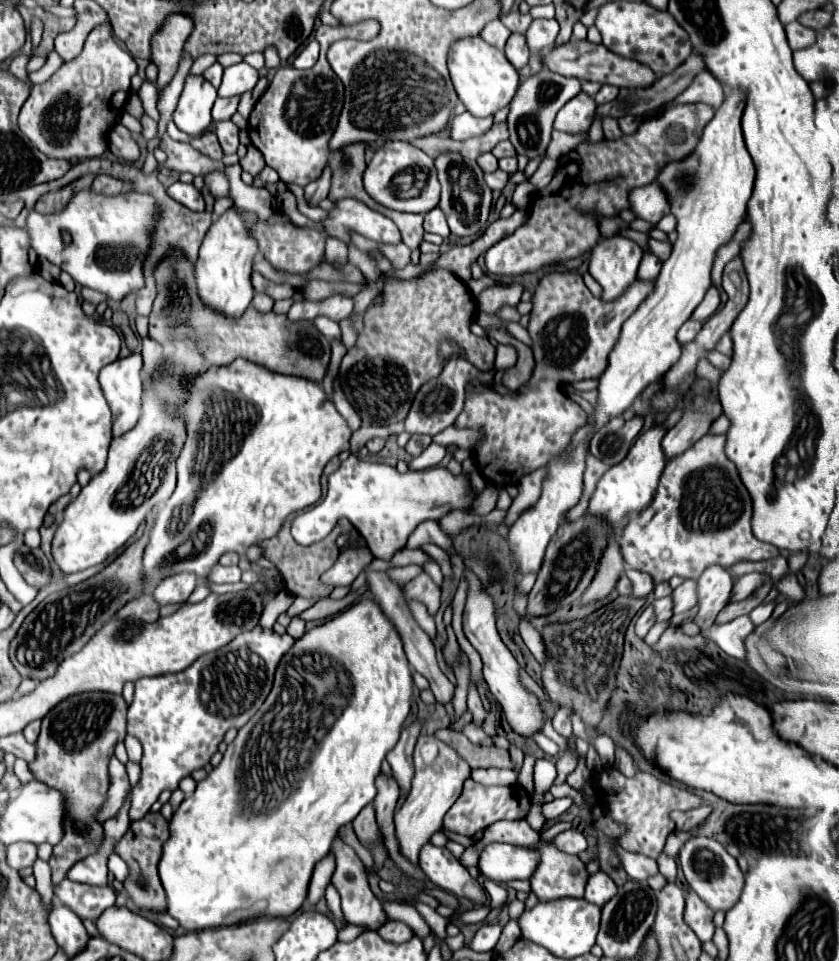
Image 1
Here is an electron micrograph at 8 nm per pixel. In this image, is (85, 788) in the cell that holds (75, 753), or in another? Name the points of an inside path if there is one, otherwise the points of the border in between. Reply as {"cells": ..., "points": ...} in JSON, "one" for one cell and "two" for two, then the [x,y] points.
{"cells":"one","points":[[77,780]]}

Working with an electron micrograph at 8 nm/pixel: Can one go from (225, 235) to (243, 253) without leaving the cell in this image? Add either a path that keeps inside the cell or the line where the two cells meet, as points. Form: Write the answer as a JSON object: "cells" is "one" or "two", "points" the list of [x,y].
{"cells":"one","points":[[244,252]]}

